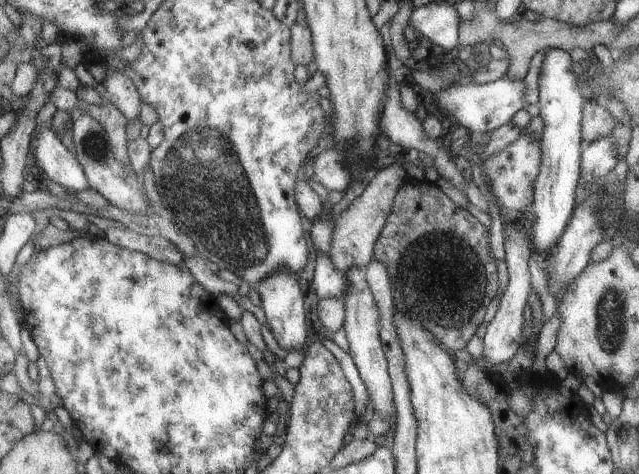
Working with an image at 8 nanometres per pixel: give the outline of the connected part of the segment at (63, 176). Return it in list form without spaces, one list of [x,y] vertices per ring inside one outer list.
[[[50,127],[38,128],[31,146],[35,169],[41,175],[69,191],[76,192],[91,187],[79,160],[61,144],[59,136]]]

